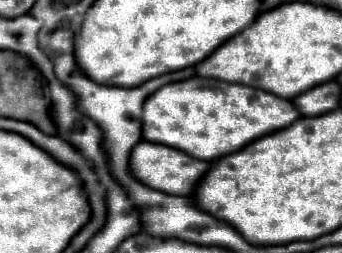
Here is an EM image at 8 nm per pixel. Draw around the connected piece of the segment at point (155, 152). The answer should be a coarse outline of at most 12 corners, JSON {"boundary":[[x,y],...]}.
{"boundary":[[163,144],[131,150],[131,176],[189,196],[209,162]]}

